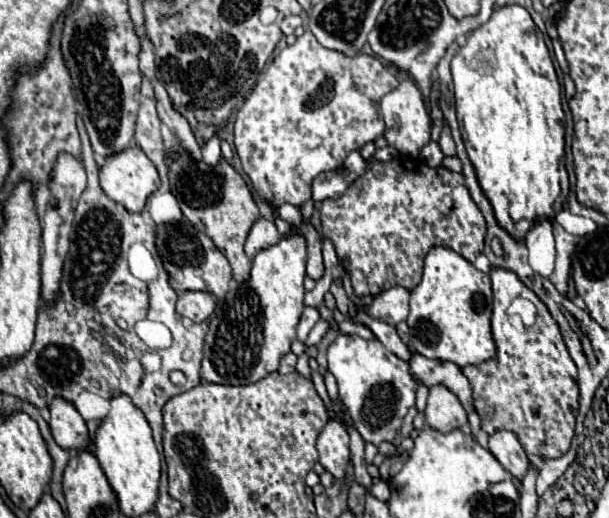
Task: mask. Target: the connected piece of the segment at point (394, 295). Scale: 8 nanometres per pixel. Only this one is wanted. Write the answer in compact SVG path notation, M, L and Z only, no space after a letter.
M391 287L387 291L381 291L369 307L371 317L381 319L389 325L405 321L407 313L409 313L409 291L405 291L405 287Z

